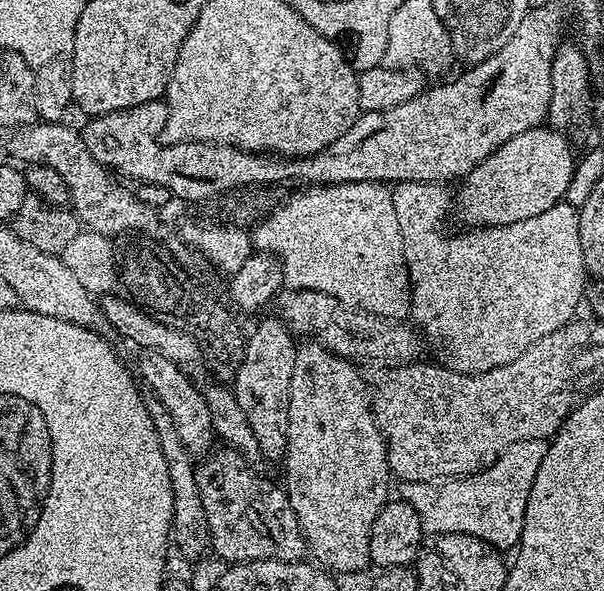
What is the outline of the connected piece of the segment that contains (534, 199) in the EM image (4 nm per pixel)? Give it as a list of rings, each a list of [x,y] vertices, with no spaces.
[[[542,124],[534,130],[523,132],[519,136],[511,136],[507,144],[503,144],[483,164],[471,171],[460,183],[461,191],[455,194],[455,214],[458,214],[469,228],[482,226],[506,226],[519,220],[531,220],[531,216],[539,216],[539,212],[547,212],[557,202],[562,201],[571,184],[571,176],[575,165],[575,153],[569,147],[562,131]]]

